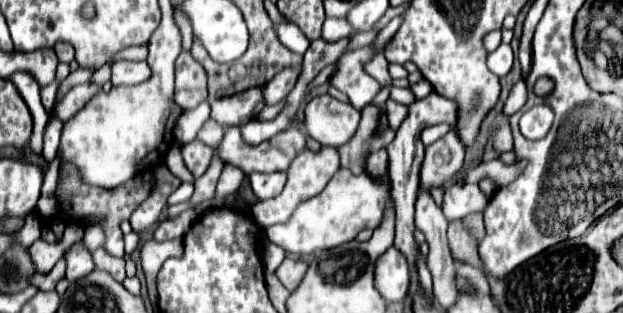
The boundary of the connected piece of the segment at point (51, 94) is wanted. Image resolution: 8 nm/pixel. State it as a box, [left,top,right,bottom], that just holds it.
[41,83,59,113]

